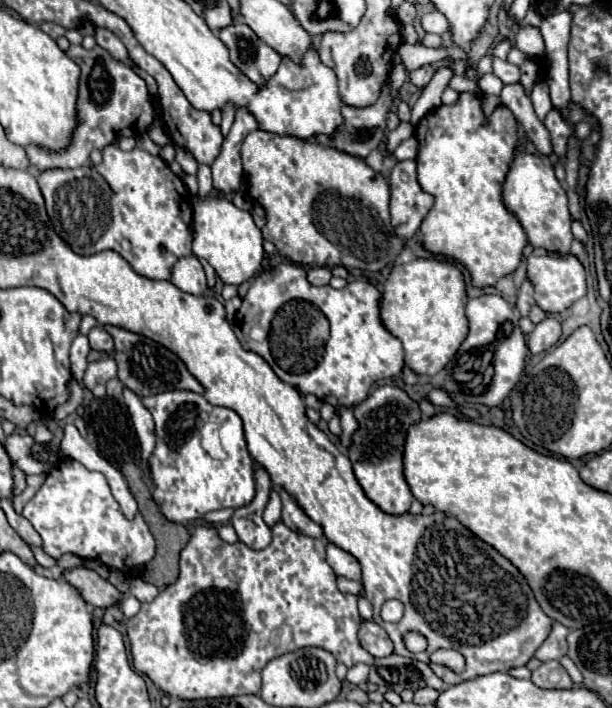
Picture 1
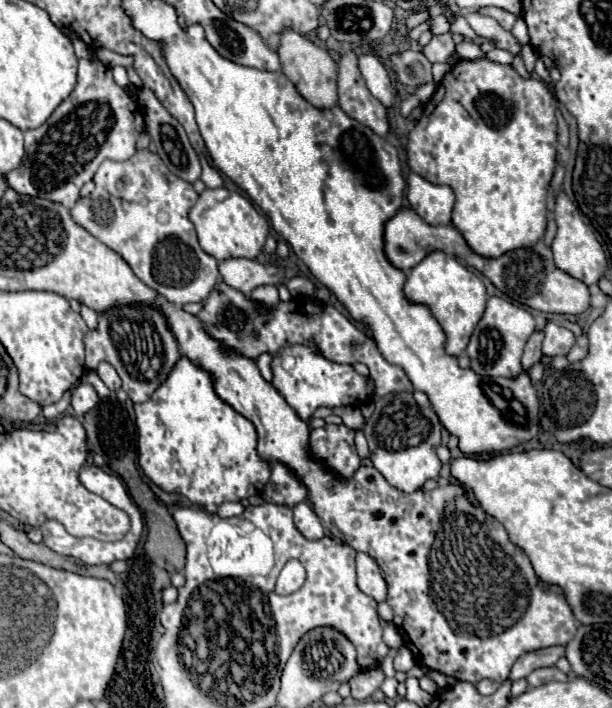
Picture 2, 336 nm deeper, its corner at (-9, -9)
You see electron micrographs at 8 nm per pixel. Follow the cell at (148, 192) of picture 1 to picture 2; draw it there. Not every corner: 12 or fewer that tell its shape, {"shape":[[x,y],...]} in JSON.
{"shape":[[160,156],[106,160],[70,208],[172,304],[204,302],[218,262],[192,184]]}

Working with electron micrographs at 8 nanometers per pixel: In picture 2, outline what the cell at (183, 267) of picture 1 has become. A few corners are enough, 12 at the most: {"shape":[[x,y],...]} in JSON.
{"shape":[[248,258],[218,262],[224,284],[250,294],[278,284],[280,266]]}

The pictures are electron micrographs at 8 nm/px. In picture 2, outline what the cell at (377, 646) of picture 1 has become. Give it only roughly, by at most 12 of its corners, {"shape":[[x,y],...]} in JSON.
{"shape":[[406,646],[394,658],[394,670],[408,672],[416,660]]}

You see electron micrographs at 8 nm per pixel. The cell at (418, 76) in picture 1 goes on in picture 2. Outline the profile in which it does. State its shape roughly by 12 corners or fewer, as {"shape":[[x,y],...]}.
{"shape":[[450,34],[432,36],[424,56],[434,62],[448,62],[454,52]]}

